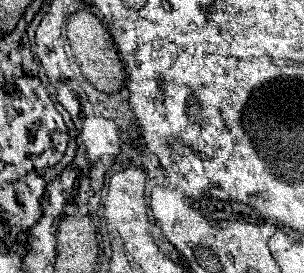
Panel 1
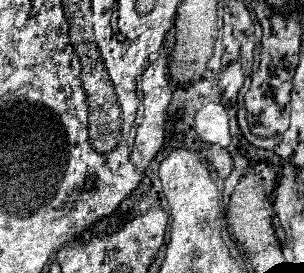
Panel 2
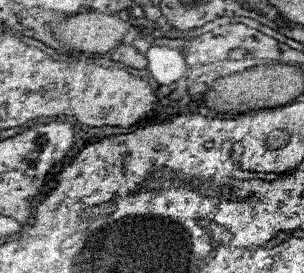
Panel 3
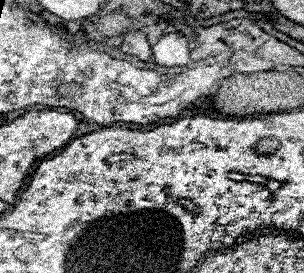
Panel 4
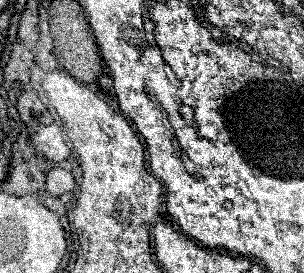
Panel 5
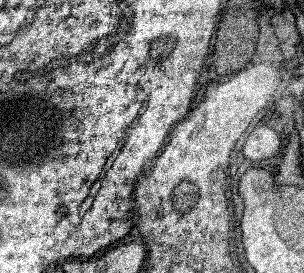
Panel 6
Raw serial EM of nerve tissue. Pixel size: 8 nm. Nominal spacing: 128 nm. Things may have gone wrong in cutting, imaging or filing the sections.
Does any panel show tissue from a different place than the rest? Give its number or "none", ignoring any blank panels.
none

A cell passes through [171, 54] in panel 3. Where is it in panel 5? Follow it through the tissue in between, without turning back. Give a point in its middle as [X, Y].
[49, 141]

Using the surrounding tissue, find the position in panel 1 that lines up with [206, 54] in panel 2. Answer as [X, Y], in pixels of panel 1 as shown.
[81, 67]

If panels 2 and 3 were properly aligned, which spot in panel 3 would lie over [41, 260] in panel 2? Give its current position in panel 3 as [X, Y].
[29, 248]

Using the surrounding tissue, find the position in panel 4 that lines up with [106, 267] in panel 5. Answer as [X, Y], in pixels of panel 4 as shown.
[39, 56]

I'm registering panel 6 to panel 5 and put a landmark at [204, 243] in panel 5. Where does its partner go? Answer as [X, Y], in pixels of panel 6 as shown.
[99, 243]

